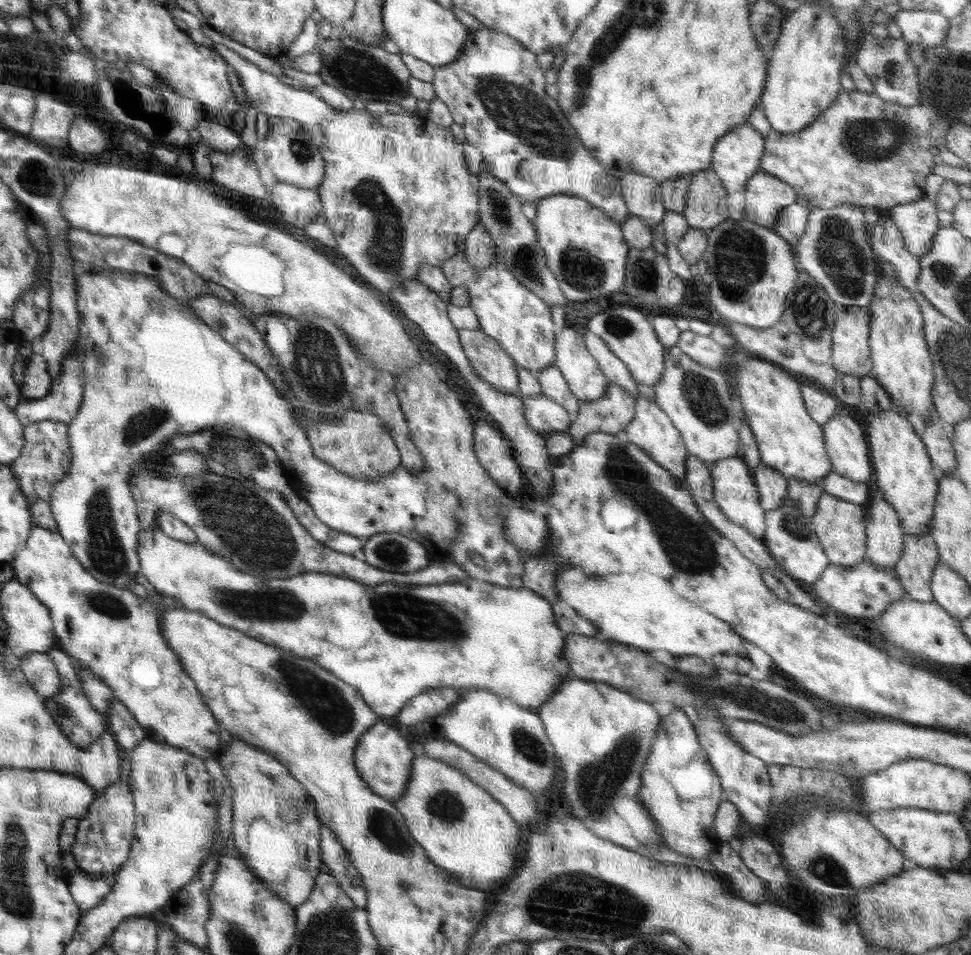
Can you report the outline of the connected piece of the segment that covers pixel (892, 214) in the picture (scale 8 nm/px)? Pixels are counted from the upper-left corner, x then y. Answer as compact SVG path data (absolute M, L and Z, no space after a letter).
M927 195L911 203L898 203L887 213L891 222L900 229L908 252L920 258L930 250L933 236L941 226L935 204Z

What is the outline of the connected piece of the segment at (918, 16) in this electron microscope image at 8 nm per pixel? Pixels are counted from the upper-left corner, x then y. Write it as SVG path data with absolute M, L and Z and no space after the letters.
M904 10L895 15L902 39L924 47L941 45L950 28L949 19L934 10Z

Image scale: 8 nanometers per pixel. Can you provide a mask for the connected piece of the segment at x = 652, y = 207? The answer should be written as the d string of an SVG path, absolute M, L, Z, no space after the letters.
M636 171L624 173L619 182L629 214L639 216L650 228L659 224L667 212L663 206L661 182Z

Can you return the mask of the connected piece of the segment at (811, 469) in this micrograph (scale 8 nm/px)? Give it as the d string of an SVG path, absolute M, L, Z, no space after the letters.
M748 357L745 363L733 369L732 374L735 375L730 377L730 381L734 382L736 389L734 391L732 387L732 392L738 392L746 423L754 434L758 446L761 463L781 472L788 479L797 478L821 486L822 479L833 471L833 466L826 453L822 426L808 415L801 395L801 385L794 374L784 370L778 364L752 360L752 357Z

